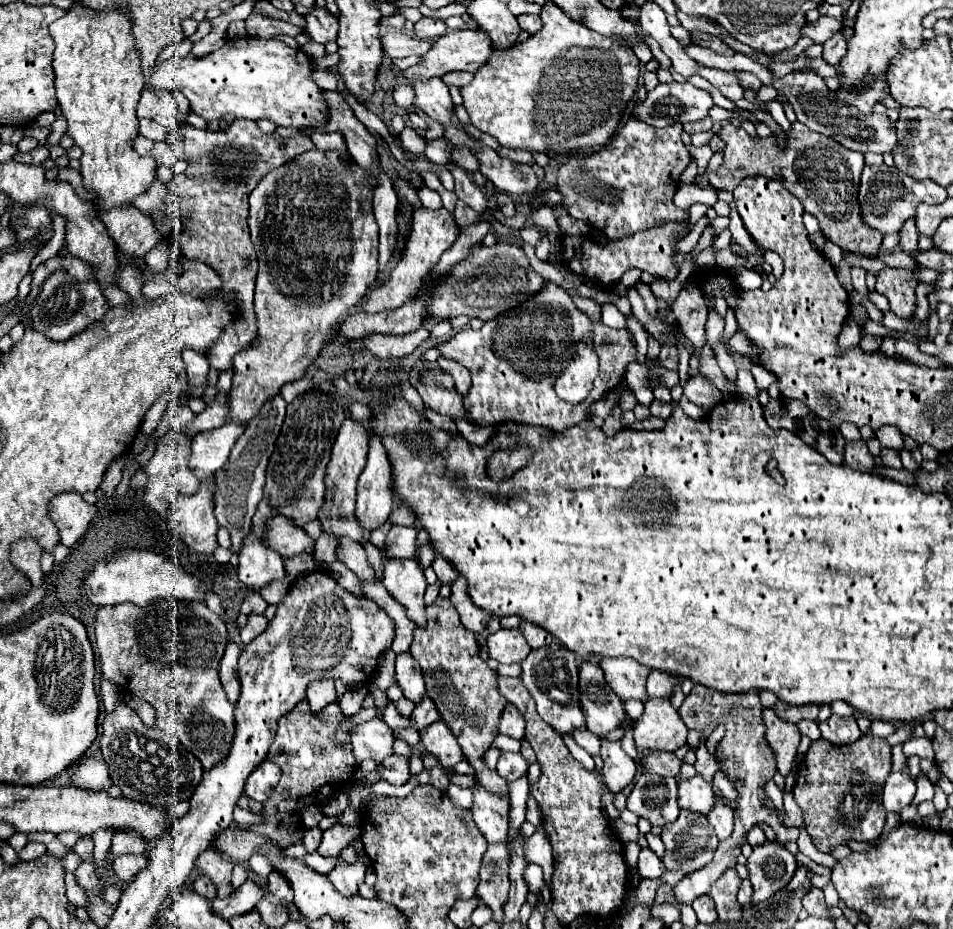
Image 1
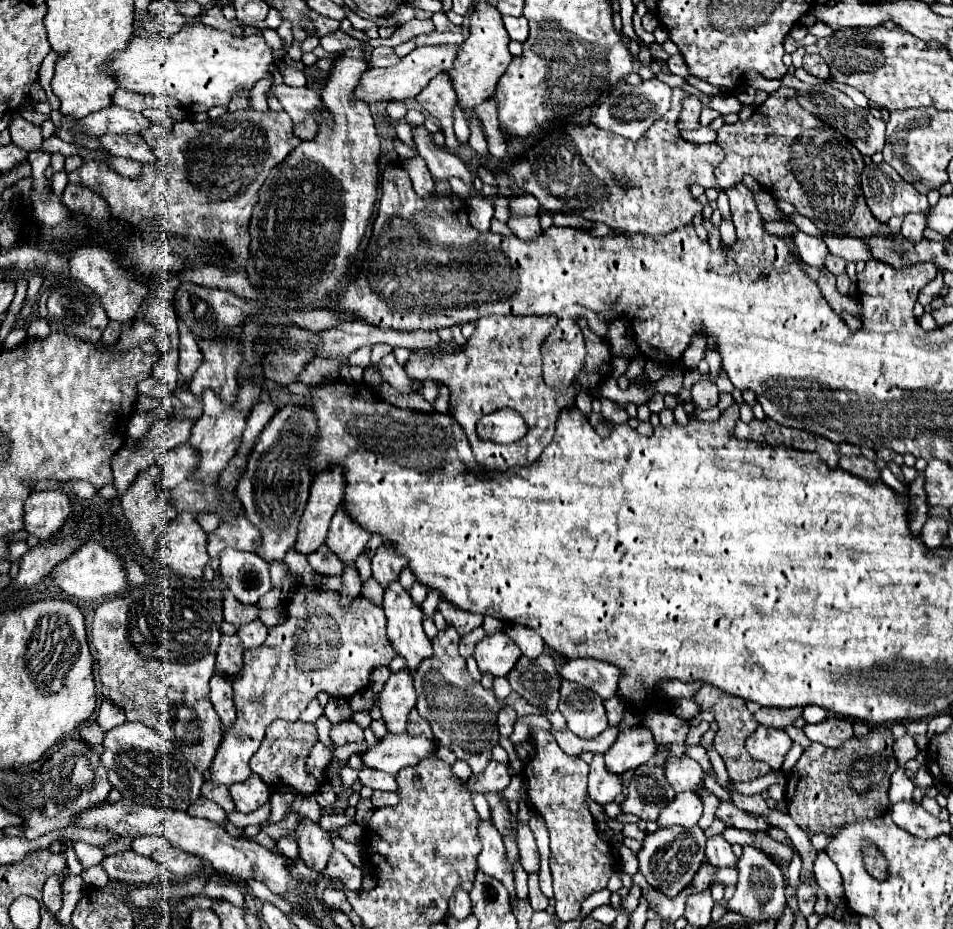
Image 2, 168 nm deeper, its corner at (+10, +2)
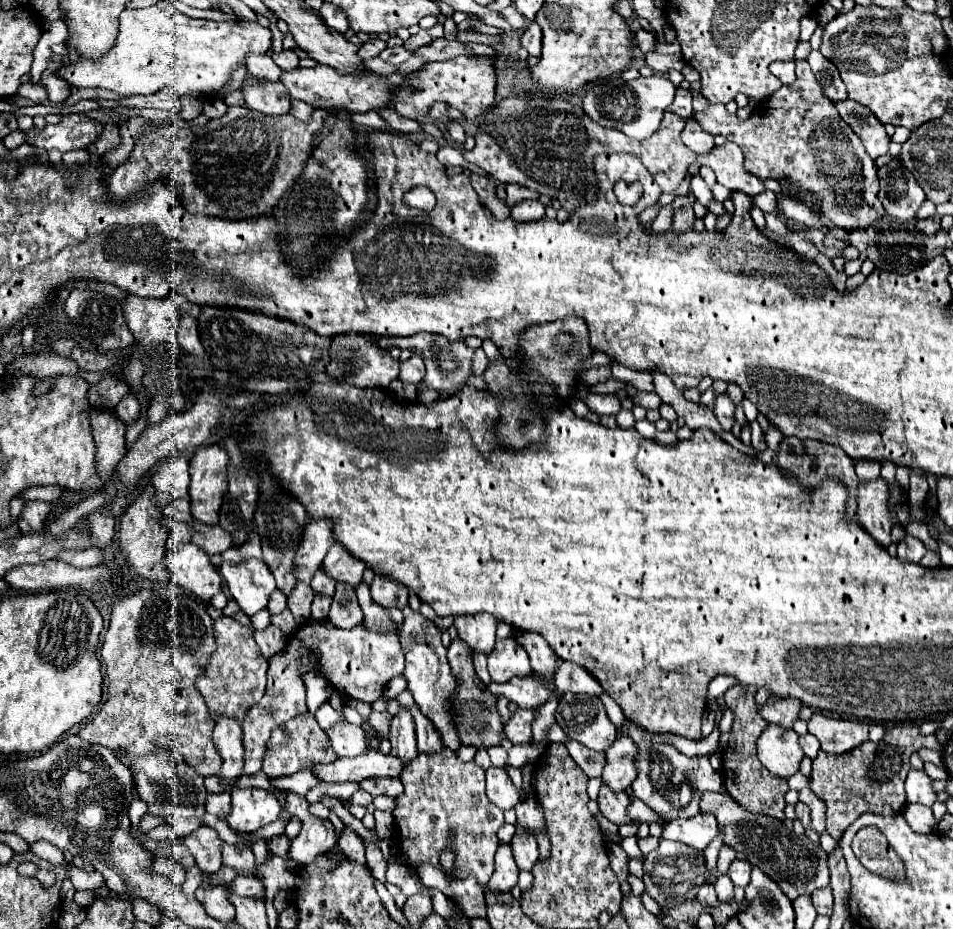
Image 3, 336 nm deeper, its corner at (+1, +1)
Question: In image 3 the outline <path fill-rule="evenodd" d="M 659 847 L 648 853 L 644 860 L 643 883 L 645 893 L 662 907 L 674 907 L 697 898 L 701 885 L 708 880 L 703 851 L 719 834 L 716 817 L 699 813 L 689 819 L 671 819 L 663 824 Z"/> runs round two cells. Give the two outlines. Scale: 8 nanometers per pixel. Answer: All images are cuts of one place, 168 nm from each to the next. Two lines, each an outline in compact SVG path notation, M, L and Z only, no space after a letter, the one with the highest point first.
M699 813L689 819L671 819L663 824L662 838L678 841L702 853L719 834L716 817Z
M661 838L659 847L648 853L644 860L643 883L645 893L662 907L674 907L685 901L693 901L697 898L701 885L708 880L706 863L700 850L684 845L678 841Z

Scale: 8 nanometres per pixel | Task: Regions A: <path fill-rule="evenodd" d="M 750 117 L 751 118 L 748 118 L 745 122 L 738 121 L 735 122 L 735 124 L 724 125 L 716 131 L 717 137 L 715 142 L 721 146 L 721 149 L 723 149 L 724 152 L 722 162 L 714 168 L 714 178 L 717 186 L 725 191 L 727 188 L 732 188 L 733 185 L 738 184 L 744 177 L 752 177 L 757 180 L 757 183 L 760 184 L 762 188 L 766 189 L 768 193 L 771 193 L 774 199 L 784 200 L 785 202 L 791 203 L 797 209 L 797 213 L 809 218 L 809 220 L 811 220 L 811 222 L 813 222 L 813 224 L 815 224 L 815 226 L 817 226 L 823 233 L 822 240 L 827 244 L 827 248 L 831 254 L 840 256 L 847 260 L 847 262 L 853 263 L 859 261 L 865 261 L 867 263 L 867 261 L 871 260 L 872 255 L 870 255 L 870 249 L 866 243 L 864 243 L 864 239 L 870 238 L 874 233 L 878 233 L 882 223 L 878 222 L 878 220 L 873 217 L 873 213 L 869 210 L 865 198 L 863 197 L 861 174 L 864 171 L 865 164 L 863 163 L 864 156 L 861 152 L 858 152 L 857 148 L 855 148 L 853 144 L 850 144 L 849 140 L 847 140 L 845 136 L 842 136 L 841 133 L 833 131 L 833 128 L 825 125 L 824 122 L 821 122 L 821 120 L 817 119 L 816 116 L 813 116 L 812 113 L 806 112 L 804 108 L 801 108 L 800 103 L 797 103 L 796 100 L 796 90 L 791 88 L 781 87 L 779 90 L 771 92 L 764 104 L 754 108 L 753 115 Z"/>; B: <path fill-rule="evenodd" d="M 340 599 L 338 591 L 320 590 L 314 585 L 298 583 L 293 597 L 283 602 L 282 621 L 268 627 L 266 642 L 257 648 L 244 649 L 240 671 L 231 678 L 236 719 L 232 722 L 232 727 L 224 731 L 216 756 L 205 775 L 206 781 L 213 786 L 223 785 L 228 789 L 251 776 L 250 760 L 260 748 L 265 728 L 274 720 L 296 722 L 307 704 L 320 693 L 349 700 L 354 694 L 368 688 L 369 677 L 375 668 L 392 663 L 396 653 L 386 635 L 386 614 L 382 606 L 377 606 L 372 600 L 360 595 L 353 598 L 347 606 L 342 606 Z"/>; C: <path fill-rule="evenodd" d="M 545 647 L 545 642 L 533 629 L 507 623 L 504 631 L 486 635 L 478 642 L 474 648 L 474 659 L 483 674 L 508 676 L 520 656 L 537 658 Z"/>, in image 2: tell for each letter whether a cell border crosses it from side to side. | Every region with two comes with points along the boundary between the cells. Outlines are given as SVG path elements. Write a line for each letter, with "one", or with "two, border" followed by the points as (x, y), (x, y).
A: two, border (823, 235), (825, 233), (835, 233), (837, 235), (860, 236), (863, 239)
B: one
C: two, border (504, 630), (513, 642), (522, 654)

